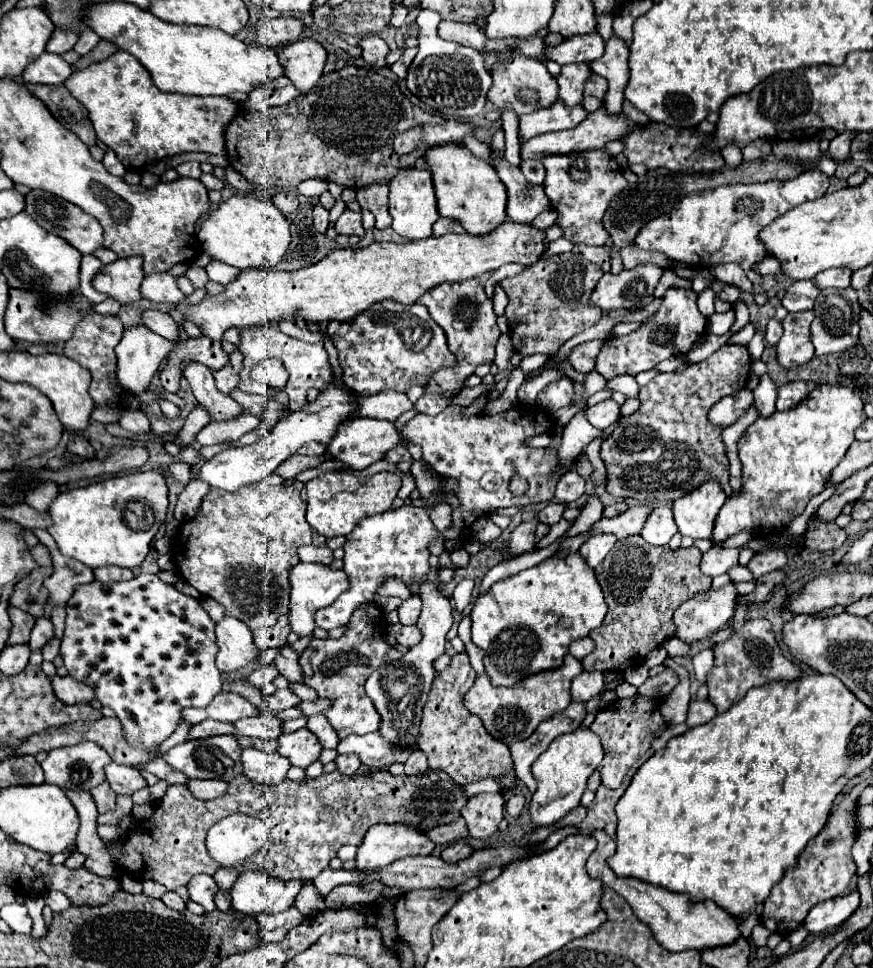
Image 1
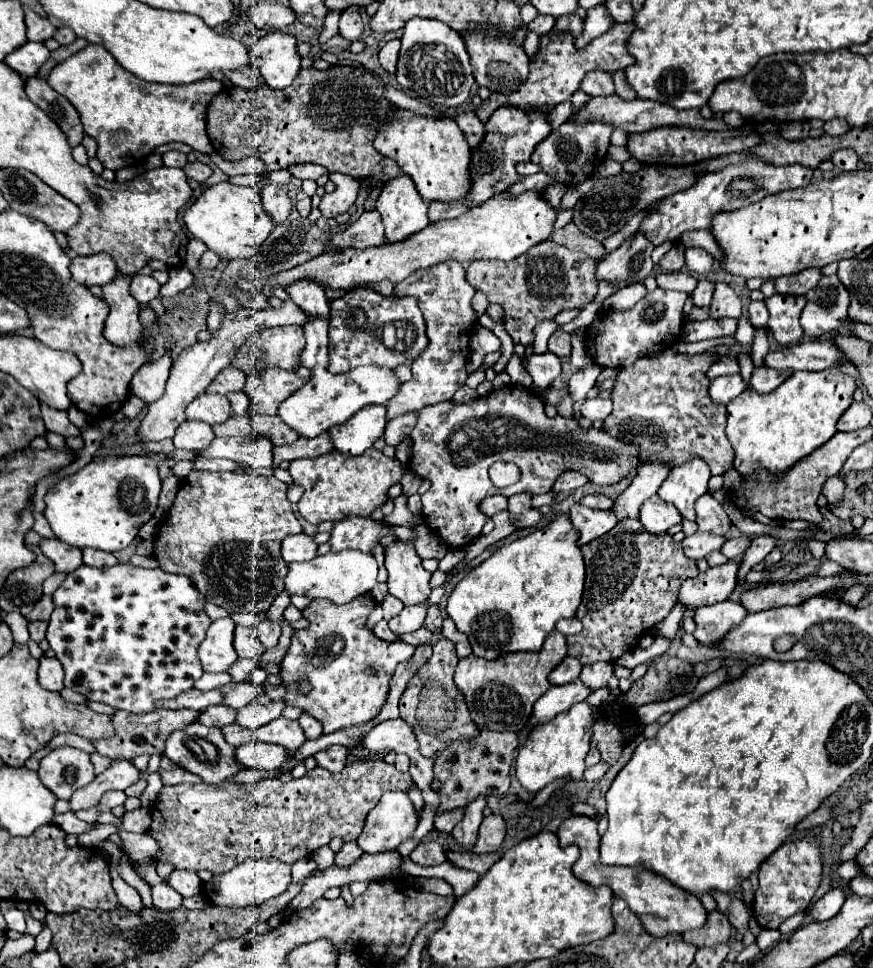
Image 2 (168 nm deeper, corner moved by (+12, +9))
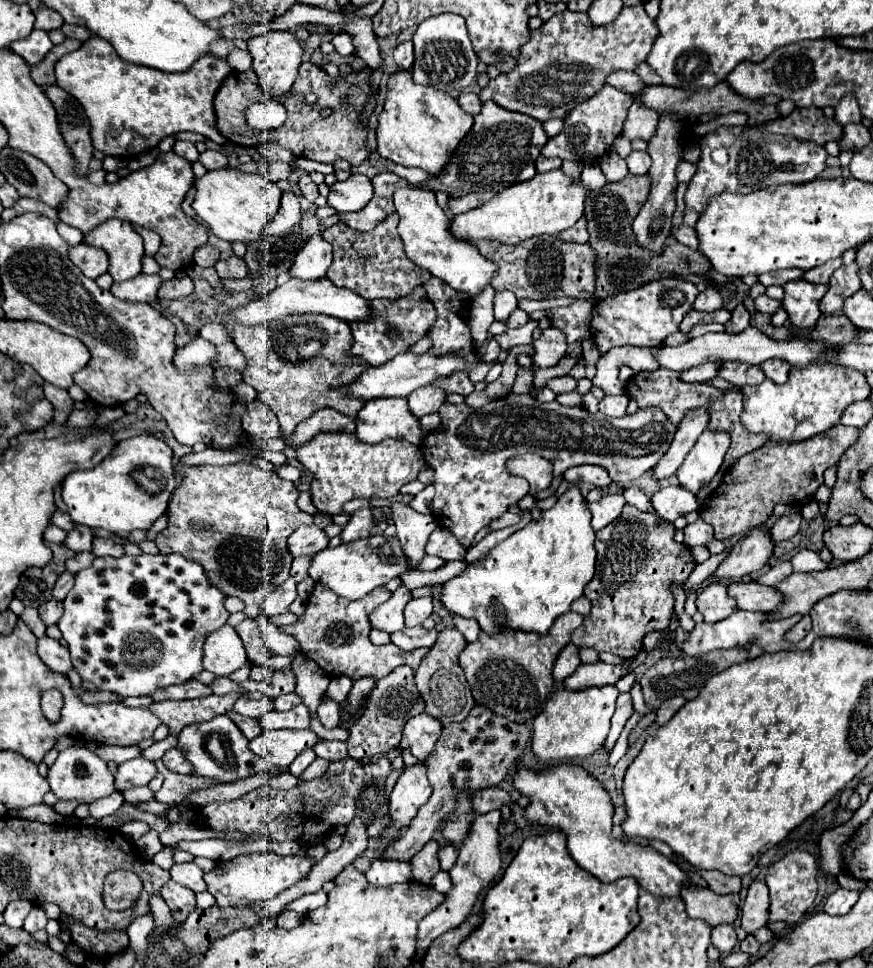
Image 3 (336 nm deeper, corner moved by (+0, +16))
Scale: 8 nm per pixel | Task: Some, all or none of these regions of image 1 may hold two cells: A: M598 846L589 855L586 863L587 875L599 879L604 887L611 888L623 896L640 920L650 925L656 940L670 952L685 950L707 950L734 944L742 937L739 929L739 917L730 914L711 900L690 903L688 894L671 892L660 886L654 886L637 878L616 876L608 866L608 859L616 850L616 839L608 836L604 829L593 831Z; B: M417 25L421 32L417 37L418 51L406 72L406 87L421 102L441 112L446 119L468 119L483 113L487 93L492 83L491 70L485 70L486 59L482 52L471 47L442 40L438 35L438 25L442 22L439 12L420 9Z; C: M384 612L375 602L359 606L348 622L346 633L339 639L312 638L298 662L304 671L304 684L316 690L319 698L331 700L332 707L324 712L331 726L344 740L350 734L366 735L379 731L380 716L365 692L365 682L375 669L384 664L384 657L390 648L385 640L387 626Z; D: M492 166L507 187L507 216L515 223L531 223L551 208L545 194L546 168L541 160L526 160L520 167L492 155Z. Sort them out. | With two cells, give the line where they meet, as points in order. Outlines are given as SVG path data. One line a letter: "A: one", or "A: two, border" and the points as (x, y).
A: one
B: one
C: one
D: two, border (520, 167), (522, 174), (529, 182), (542, 185)

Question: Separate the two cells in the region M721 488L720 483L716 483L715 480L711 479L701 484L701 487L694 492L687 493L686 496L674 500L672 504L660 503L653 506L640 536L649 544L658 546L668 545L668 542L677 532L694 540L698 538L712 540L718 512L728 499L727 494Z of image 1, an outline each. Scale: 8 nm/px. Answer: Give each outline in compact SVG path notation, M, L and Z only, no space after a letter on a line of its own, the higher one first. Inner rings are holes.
M711 479L694 492L672 502L671 507L680 534L694 540L712 540L718 512L728 499L721 488L720 483Z
M660 503L653 506L640 536L649 544L663 546L668 545L668 542L677 532L678 527L671 504Z

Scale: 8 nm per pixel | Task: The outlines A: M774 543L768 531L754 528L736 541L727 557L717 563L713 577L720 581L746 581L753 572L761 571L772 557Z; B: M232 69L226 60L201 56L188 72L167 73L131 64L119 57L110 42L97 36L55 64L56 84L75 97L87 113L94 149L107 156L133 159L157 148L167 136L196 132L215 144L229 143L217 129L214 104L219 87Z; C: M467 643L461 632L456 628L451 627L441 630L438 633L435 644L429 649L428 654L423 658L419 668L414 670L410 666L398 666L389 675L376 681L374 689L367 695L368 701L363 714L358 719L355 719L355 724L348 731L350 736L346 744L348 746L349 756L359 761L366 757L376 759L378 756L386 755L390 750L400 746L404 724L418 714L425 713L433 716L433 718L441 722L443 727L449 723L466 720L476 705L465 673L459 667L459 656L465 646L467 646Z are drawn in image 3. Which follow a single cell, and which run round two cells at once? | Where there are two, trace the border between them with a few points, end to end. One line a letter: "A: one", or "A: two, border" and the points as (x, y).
A: one
B: one
C: two, border (415, 670), (413, 681), (418, 689), (418, 693), (422, 697), (424, 712)

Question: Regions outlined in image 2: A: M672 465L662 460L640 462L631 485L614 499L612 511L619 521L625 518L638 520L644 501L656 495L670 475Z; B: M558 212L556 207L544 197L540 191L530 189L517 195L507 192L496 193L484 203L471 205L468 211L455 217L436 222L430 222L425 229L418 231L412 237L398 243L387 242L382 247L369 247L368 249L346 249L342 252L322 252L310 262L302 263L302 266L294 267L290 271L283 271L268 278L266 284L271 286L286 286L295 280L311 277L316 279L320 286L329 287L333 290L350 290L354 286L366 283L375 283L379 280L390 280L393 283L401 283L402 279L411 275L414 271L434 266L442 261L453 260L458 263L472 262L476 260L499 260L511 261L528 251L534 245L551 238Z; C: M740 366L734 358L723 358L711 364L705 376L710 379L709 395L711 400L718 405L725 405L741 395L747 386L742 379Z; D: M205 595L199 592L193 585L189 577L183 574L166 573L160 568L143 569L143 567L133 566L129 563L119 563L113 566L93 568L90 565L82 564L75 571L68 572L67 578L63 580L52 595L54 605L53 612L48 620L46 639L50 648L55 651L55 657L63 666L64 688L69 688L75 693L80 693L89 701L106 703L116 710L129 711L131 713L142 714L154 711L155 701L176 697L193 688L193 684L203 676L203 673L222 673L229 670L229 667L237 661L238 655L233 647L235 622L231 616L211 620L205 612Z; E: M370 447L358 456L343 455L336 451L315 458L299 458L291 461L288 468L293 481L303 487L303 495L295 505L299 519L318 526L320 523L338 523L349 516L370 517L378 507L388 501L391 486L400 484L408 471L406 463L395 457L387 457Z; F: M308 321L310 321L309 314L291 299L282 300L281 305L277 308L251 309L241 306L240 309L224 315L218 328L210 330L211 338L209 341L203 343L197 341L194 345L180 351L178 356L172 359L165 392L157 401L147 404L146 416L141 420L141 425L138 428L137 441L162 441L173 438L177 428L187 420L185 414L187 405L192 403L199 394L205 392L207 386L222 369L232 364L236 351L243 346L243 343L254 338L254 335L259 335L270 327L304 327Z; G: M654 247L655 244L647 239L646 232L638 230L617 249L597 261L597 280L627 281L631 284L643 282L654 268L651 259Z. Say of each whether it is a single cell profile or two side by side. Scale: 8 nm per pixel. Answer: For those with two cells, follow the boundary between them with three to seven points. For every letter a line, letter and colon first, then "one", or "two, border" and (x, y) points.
A: one
B: one
C: two, border (738, 372), (722, 374), (710, 380)
D: two, border (212, 620), (197, 648), (197, 655), (201, 668), (204, 671)
E: one
F: one
G: one

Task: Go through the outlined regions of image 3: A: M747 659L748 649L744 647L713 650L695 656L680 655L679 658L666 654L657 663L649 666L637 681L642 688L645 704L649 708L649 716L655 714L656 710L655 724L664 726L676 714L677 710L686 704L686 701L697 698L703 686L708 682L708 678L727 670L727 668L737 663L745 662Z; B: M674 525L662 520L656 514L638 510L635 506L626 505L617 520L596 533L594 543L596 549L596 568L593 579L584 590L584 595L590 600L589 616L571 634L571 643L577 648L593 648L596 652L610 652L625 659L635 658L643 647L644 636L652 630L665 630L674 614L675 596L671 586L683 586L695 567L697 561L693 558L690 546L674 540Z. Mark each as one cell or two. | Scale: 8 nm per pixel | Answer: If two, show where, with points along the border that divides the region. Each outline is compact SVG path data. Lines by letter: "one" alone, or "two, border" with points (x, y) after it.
A: two, border (686, 700), (681, 696), (673, 696), (666, 699), (656, 710)
B: one

